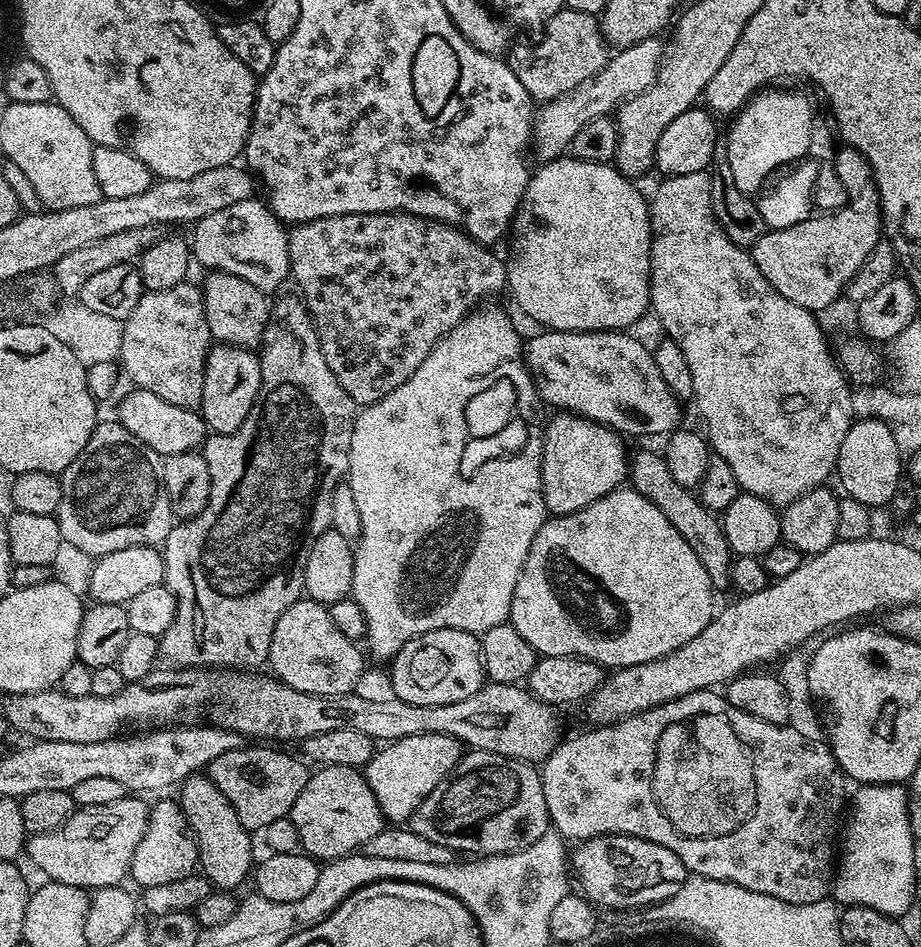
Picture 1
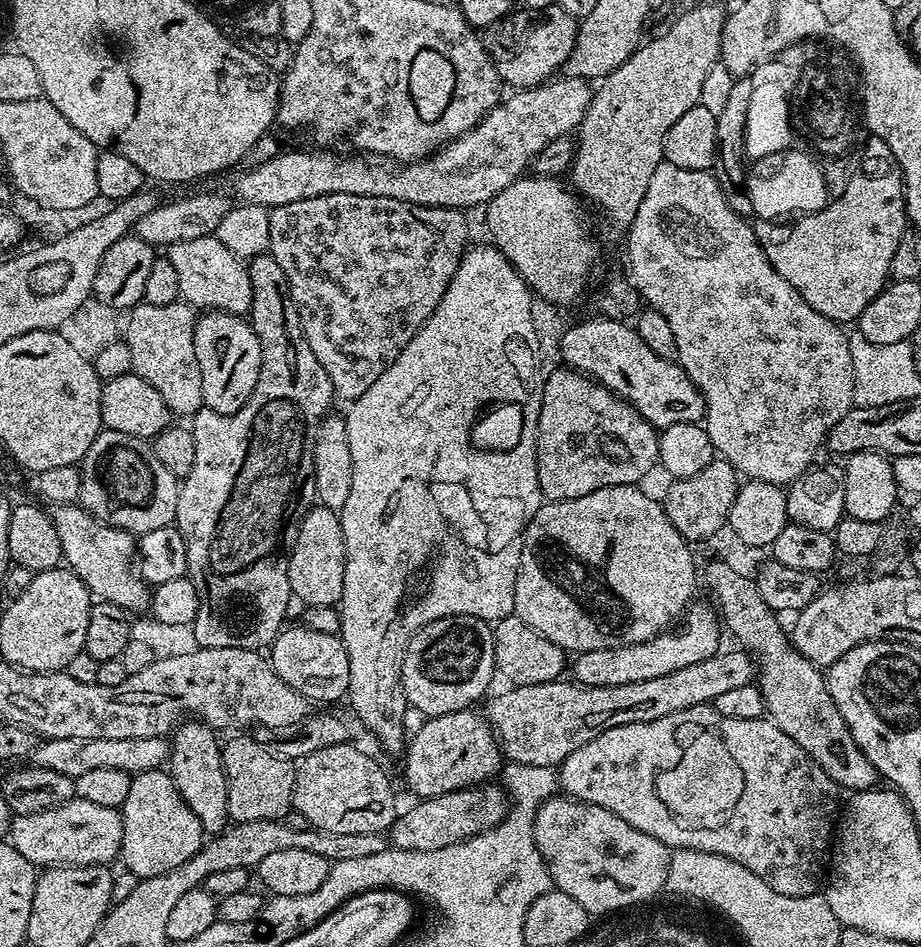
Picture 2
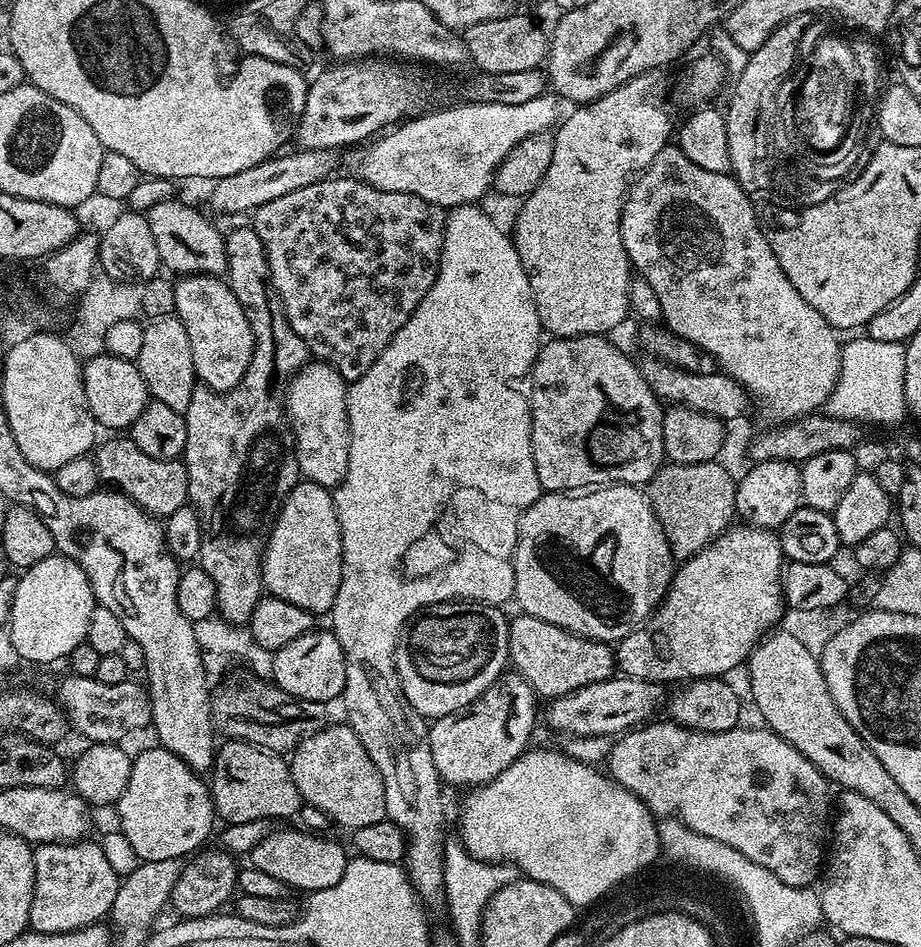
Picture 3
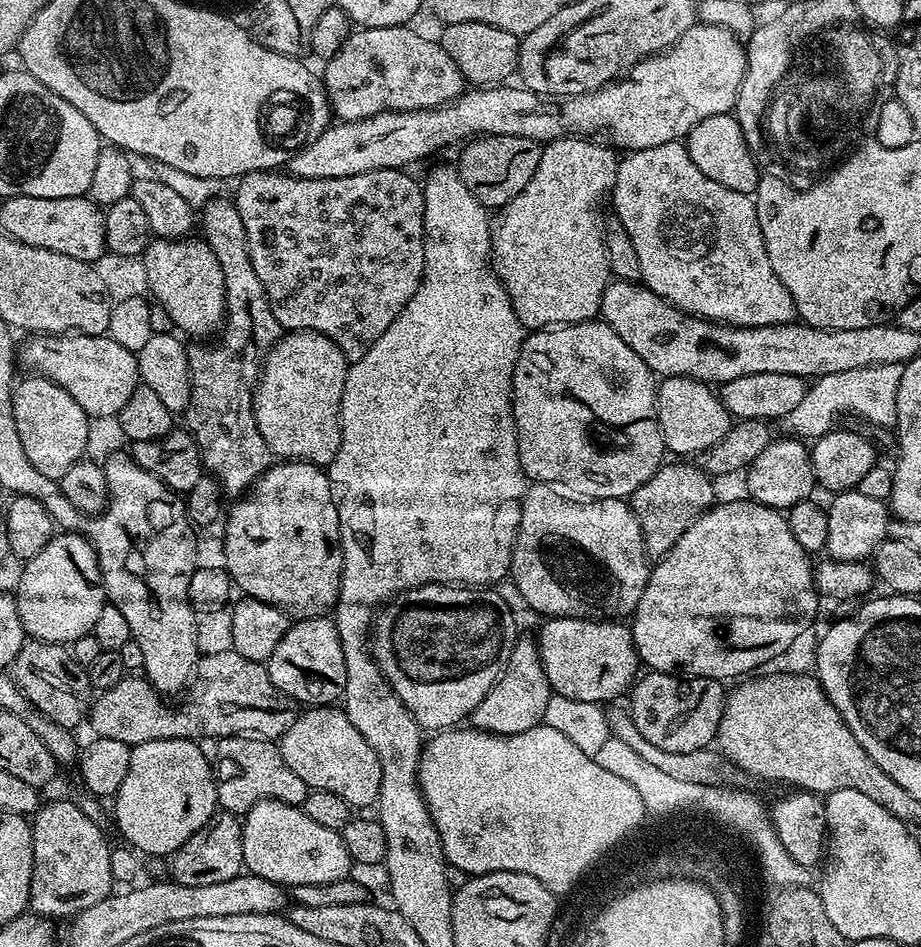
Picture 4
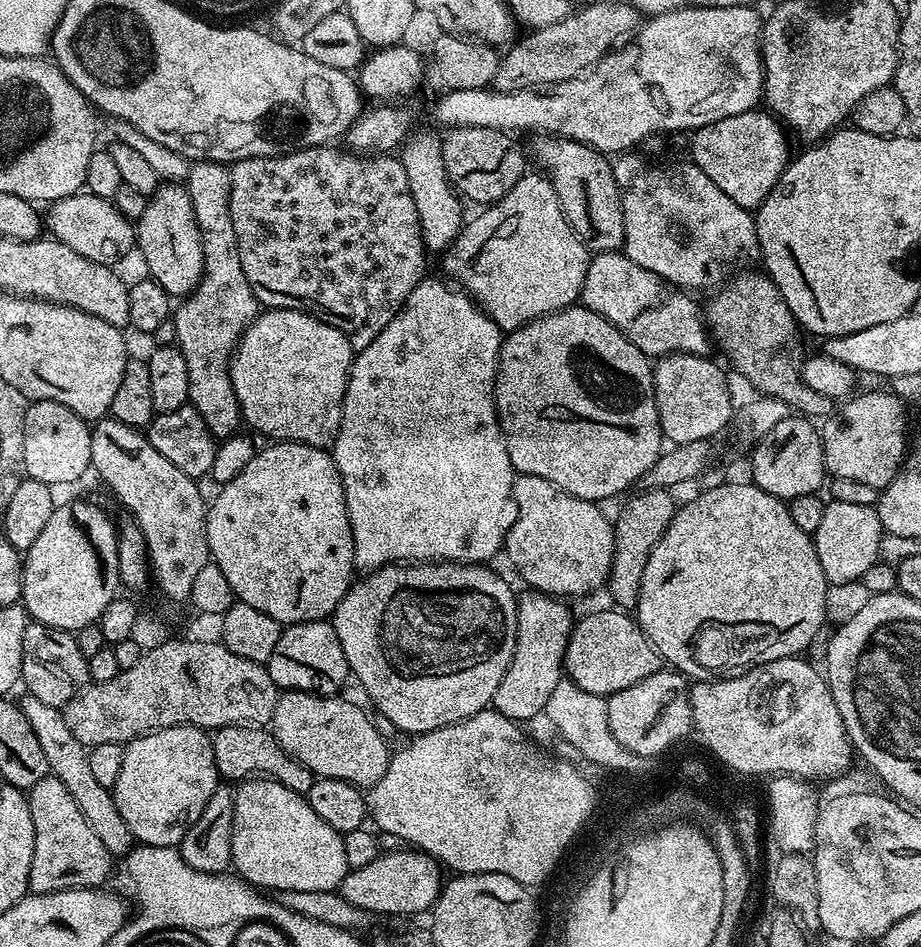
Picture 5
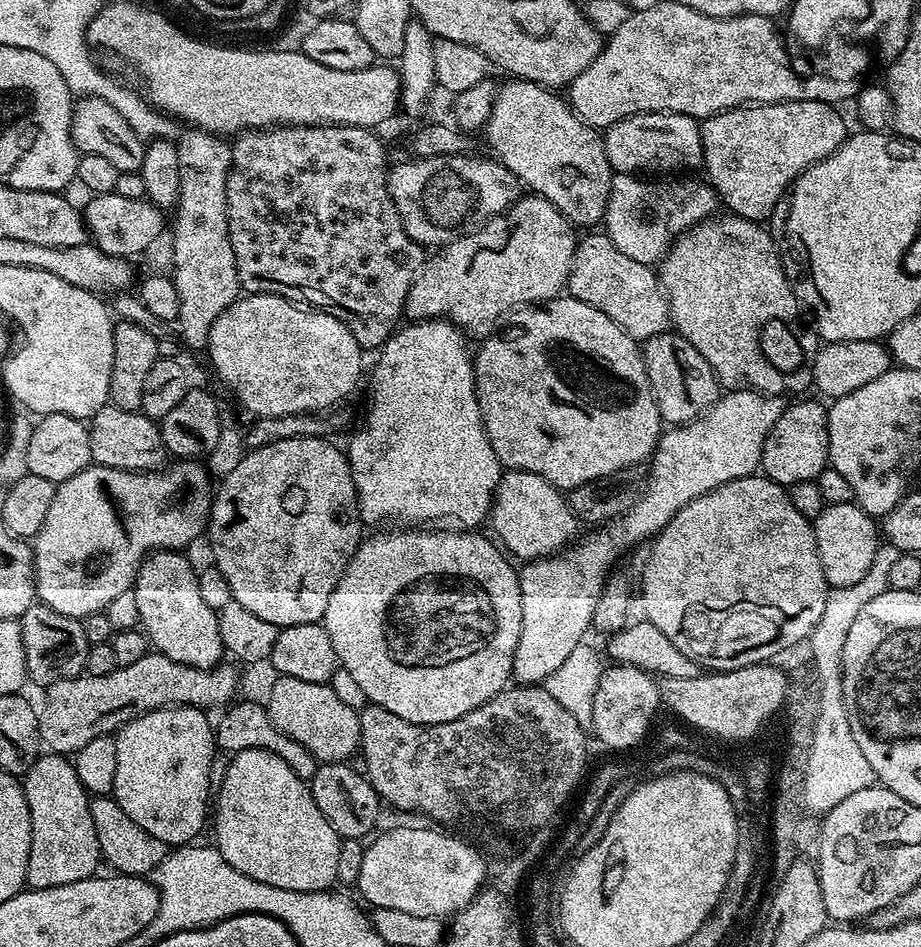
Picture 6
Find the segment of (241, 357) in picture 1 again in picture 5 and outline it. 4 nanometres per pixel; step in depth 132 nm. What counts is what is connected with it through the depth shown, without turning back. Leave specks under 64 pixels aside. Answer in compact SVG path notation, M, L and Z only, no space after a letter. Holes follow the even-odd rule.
M161 183L134 227L135 247L146 260L149 277L156 280L171 298L188 297L204 273L204 255L202 234L198 230L198 218L194 218L194 202L190 202L187 187L183 183Z

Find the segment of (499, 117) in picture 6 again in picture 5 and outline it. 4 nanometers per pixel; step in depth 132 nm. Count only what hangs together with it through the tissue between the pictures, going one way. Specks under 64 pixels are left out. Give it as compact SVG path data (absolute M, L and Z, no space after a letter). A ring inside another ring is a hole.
M554 135L541 140L544 141L536 152L536 160L550 177L572 229L593 253L621 251L624 246L624 215L620 191L612 173L613 161L605 153L577 140Z

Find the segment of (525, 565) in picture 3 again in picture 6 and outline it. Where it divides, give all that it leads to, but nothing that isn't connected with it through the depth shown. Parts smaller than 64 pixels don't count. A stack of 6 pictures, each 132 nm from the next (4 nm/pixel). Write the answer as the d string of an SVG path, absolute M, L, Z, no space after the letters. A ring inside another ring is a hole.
M508 470L501 475L496 487L496 494L492 497L491 524L493 530L496 531L497 537L495 536L495 539L520 562L541 560L543 556L554 556L557 552L562 552L569 547L578 536L576 533L578 521L570 510L565 493L561 489L555 488L550 482L546 482L546 478L538 478L538 474L530 474L529 472Z

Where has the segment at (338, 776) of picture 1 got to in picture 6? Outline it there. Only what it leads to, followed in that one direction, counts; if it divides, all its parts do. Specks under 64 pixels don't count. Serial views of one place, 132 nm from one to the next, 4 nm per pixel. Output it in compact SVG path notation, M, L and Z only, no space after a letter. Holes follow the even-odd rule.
M282 675L275 679L268 688L266 699L270 722L274 722L286 738L294 738L294 742L306 746L320 764L351 761L351 756L357 755L360 747L359 711L355 707L352 709L328 684L302 682L302 678Z

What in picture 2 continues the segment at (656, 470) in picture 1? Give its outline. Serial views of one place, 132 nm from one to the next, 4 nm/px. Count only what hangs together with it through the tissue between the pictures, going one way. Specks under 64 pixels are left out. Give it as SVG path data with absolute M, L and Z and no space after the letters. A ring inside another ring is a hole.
M712 560L708 564L708 569L703 569L702 580L708 583L708 588L720 599L719 615L722 617L722 624L725 629L736 632L736 636L741 640L743 647L758 661L758 687L764 698L764 710L767 719L778 726L784 734L790 734L798 746L830 774L830 778L841 789L849 793L864 792L868 788L877 787L878 773L876 767L866 758L864 751L858 746L854 734L846 726L846 718L838 710L834 698L828 689L828 681L825 673L814 662L808 660L795 645L792 644L786 628L780 625L781 617L774 612L770 606L763 601L762 594L756 587L755 579L751 575L743 576L732 564L727 564L724 560Z

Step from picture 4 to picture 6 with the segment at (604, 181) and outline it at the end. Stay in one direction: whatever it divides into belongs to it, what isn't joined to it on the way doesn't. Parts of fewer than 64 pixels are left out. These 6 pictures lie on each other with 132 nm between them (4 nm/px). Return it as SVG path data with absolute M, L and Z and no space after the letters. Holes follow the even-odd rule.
M535 194L521 195L507 212L495 216L469 236L460 236L441 247L437 256L427 257L410 286L410 294L406 294L404 316L412 322L448 320L469 337L487 337L497 327L496 319L504 311L507 313L513 306L531 306L555 300L565 291L578 243L578 236L572 232L575 232L573 225L549 200Z

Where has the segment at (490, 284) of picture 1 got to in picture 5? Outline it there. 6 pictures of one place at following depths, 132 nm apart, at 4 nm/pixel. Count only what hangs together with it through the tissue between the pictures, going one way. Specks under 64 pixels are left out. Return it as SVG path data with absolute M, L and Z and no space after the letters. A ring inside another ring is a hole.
M321 146L318 148L298 148L285 156L263 156L237 160L230 168L230 222L234 222L234 234L238 238L238 254L242 270L256 295L257 305L265 309L293 308L299 312L308 312L322 322L342 330L353 350L370 346L392 319L402 310L406 298L425 279L424 235L420 229L418 210L414 206L414 194L410 194L410 181L406 179L406 170L402 162L392 154L357 154L340 146Z

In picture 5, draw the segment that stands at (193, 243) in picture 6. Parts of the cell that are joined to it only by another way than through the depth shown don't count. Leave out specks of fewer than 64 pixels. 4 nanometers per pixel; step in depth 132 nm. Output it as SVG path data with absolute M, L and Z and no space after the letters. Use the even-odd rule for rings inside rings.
M209 160L195 161L189 170L186 187L190 194L190 202L194 202L194 218L198 218L198 230L202 234L204 273L191 294L175 305L171 319L176 331L175 347L180 349L182 358L186 358L186 374L190 374L189 401L192 407L198 410L198 414L202 414L202 422L206 422L210 434L216 437L217 441L222 441L228 436L237 435L242 428L240 403L234 394L230 366L232 354L240 343L240 337L256 321L258 305L254 290L242 270L242 262L238 254L238 238L234 234L234 222L230 222L229 169L223 164L215 164Z

